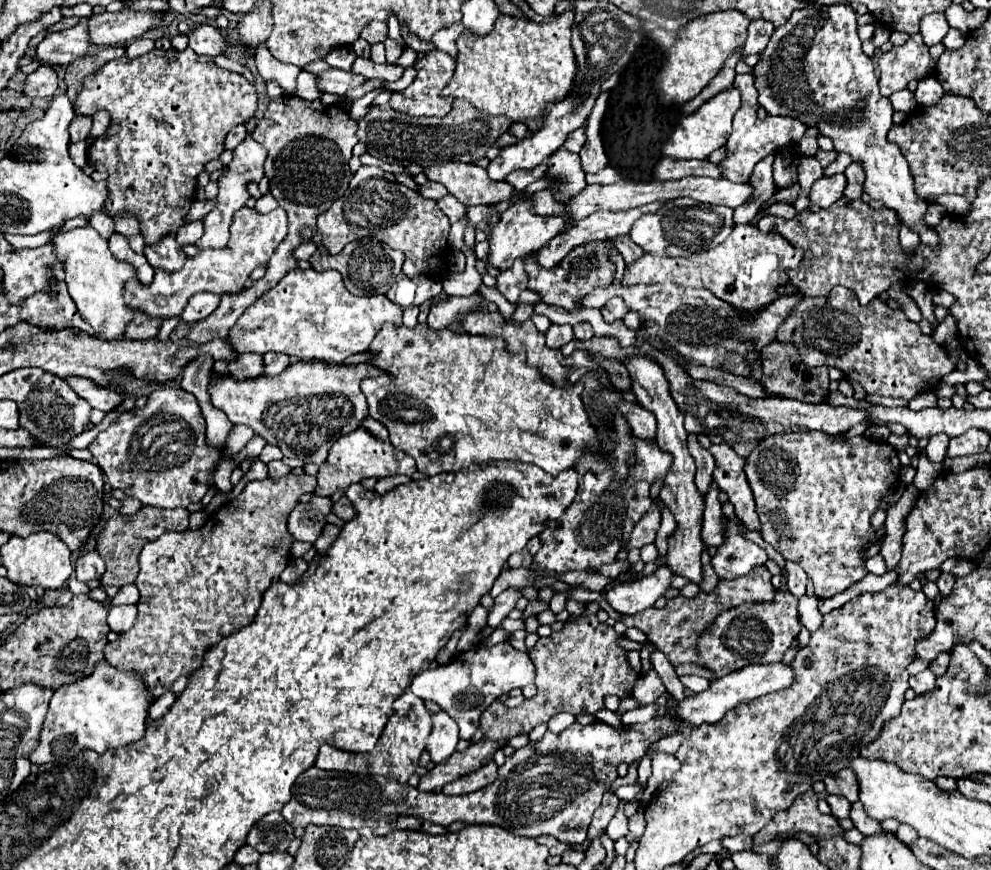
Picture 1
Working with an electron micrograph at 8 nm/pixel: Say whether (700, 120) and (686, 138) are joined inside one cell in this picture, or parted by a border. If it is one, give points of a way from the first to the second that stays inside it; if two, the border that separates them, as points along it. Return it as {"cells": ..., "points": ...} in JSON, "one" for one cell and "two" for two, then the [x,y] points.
{"cells":"one","points":[[687,142]]}

